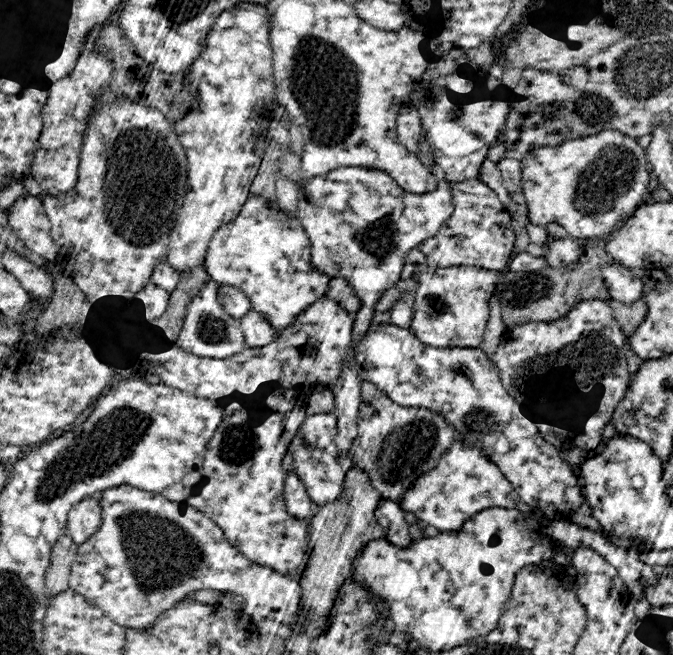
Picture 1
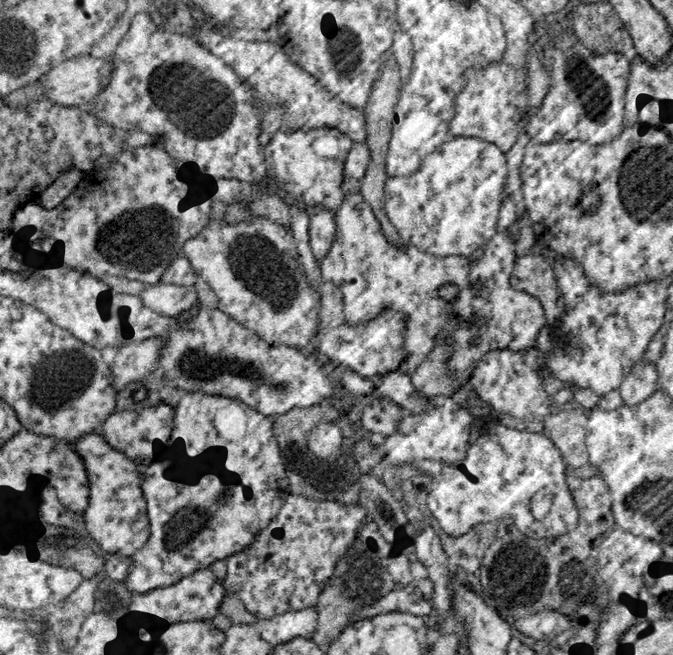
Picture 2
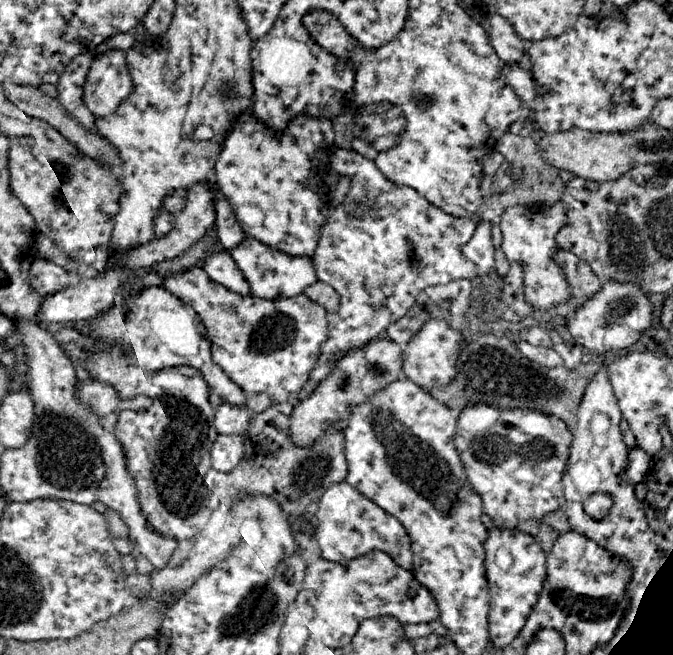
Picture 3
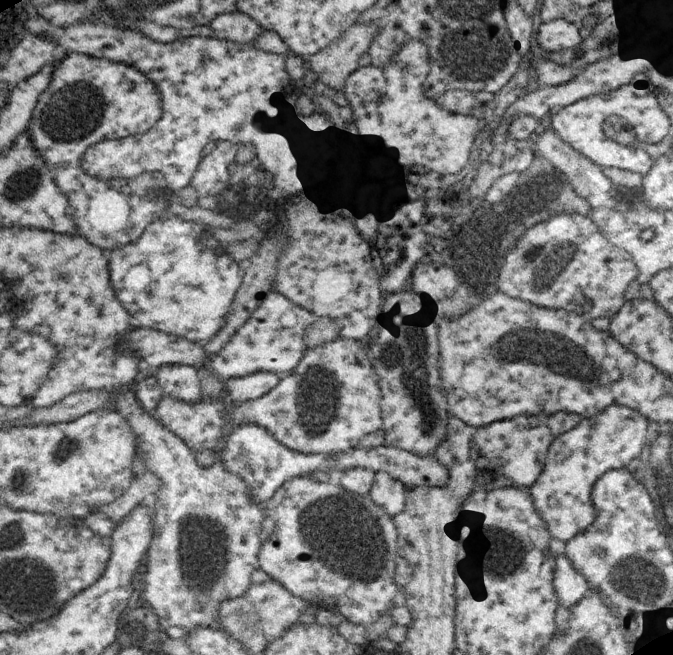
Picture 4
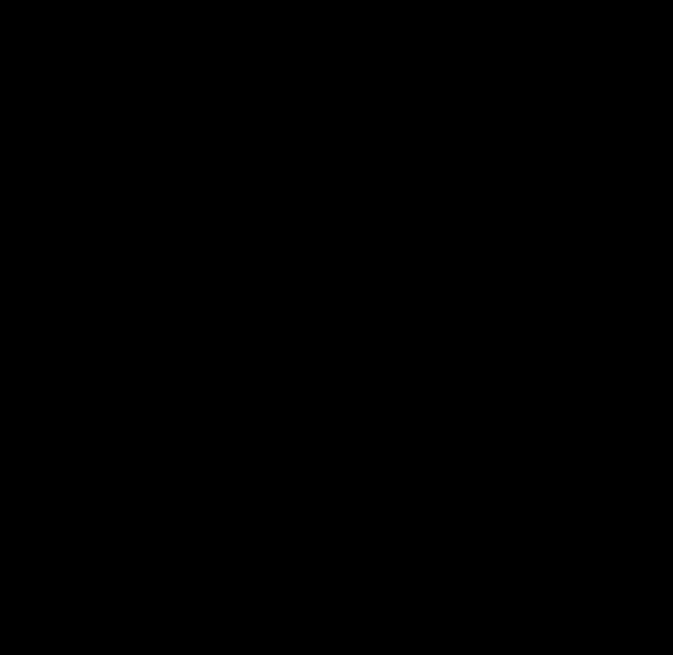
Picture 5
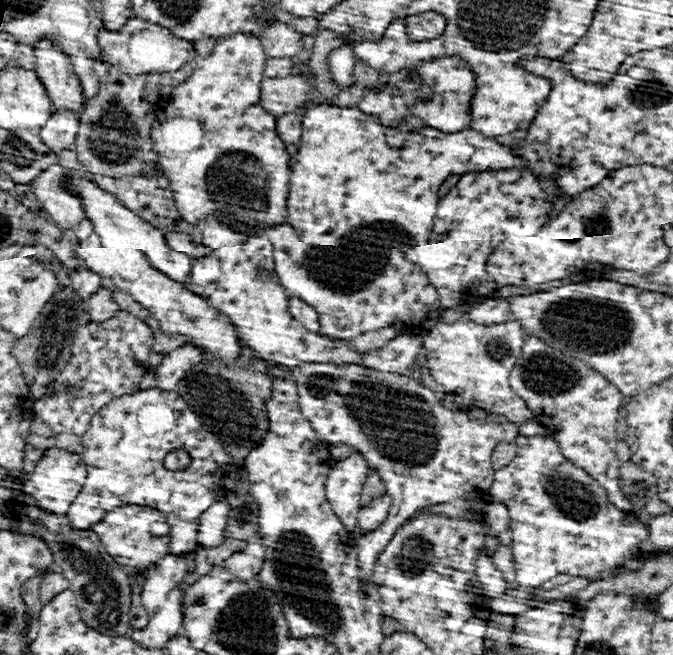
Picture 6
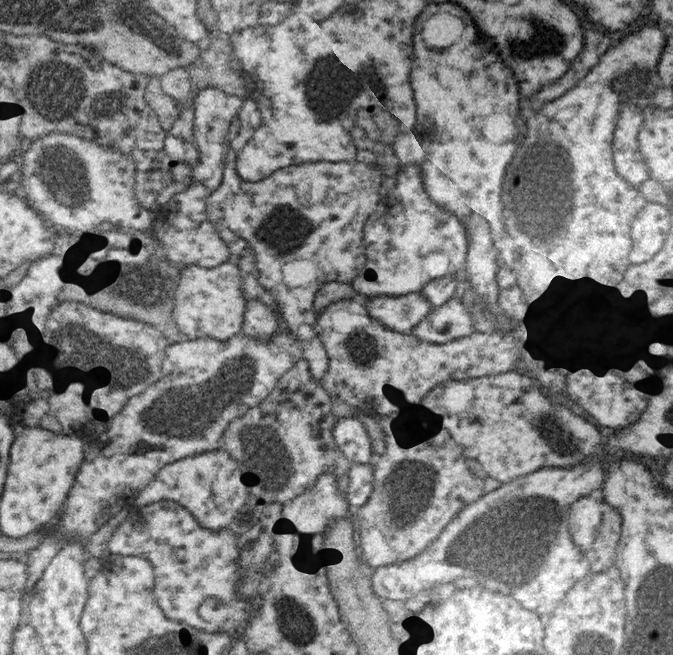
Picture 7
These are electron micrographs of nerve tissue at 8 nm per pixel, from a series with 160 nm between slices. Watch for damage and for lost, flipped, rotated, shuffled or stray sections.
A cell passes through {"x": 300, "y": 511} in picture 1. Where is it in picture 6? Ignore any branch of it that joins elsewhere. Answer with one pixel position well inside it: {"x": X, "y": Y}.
{"x": 347, "y": 477}

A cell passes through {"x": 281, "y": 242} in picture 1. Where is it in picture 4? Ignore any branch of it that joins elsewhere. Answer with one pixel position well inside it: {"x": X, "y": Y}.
{"x": 177, "y": 278}

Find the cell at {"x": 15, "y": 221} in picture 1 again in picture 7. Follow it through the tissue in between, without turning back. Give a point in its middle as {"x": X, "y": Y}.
{"x": 649, "y": 227}

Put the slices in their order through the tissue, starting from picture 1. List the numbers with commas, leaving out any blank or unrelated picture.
1, 7, 3, 4, 2, 6

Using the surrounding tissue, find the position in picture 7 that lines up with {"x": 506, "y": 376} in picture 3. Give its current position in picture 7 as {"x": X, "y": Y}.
{"x": 139, "y": 293}

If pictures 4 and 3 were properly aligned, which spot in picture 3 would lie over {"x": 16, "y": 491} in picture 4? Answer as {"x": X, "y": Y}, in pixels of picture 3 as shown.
{"x": 20, "y": 185}

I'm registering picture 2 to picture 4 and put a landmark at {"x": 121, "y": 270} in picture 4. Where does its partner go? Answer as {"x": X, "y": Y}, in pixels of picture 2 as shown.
{"x": 485, "y": 162}

